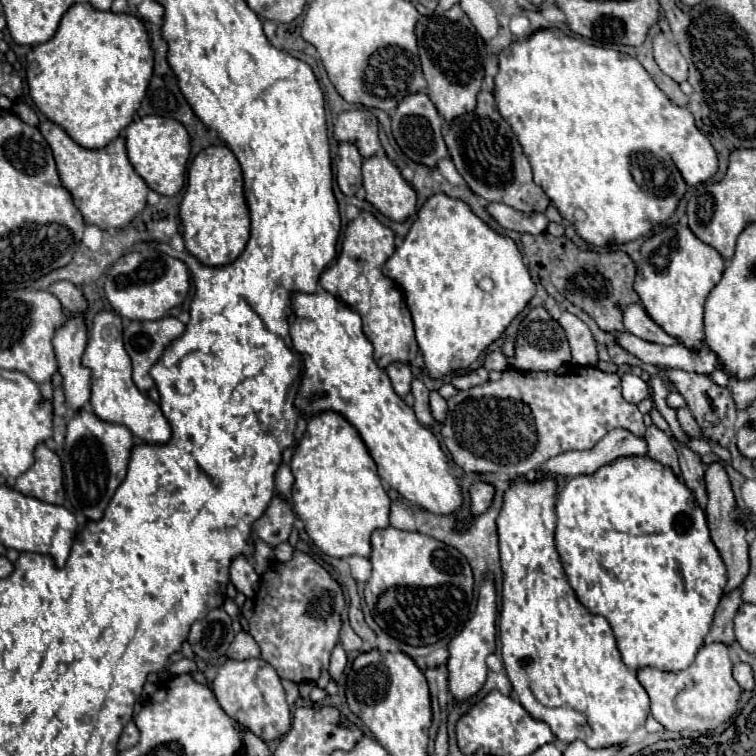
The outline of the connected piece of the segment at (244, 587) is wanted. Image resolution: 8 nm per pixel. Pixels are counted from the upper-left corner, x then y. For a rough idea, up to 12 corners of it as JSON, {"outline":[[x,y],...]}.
{"outline":[[246,557],[230,565],[230,581],[252,599],[260,577]]}

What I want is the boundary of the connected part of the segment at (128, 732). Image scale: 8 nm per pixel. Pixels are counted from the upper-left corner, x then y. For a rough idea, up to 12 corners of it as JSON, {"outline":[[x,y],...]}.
{"outline":[[128,723],[118,749],[134,747],[140,741],[140,731],[134,723]]}

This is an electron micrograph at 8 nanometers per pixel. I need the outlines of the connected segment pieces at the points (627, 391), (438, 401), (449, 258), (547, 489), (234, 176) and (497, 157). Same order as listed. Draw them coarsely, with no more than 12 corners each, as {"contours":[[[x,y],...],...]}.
{"contours":[[[622,375],[622,395],[630,403],[648,397],[648,383]],[[438,391],[430,393],[432,417],[442,423],[448,407]],[[434,193],[384,263],[432,377],[536,293],[516,241]],[[558,477],[496,519],[500,641],[556,739],[626,743],[650,703],[560,563]],[[236,155],[194,157],[180,205],[186,249],[226,265],[246,247],[250,211]],[[492,91],[444,123],[466,185],[522,213],[550,199]]]}

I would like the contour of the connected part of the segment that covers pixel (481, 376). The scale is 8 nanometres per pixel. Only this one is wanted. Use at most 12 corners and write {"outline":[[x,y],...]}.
{"outline":[[484,367],[466,375],[452,377],[456,389],[486,383],[488,371]]}

